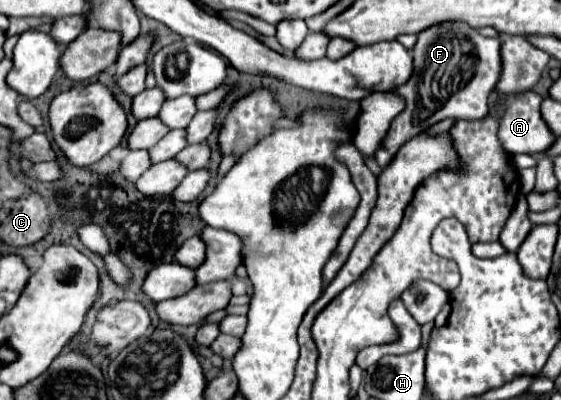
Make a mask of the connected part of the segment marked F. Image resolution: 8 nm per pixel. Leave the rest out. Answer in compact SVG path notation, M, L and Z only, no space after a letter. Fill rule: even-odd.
M441 23L421 31L417 37L417 45L413 47L415 71L411 79L397 91L405 95L407 107L403 115L391 123L387 143L383 143L379 153L375 153L381 169L391 163L403 143L447 117L465 121L485 119L487 95L495 89L501 77L501 41L481 37L477 29L469 27L467 23Z

